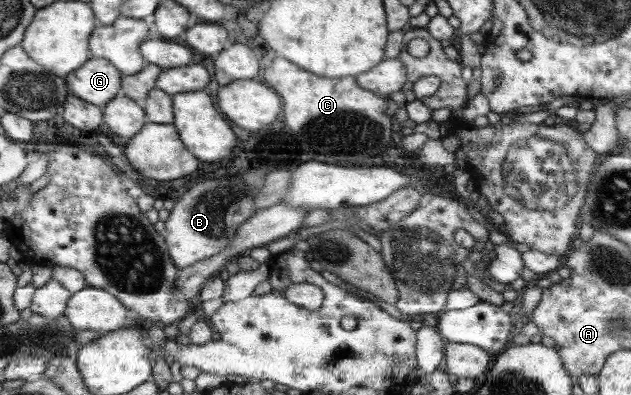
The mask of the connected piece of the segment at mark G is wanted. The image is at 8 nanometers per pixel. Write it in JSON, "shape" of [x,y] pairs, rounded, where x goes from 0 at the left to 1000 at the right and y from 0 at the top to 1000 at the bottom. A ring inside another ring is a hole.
{"shape":[[[144,144],[103,197],[113,235],[147,266],[166,271],[193,238],[195,187],[166,147]]]}

